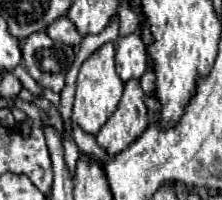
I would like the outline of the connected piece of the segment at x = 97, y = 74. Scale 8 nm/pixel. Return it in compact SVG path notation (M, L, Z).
M108 42L102 48L98 48L90 58L86 58L80 68L80 74L76 80L72 124L80 126L86 134L96 134L106 124L106 120L112 116L112 112L116 110L122 90L124 90L124 84L114 70L114 44Z

